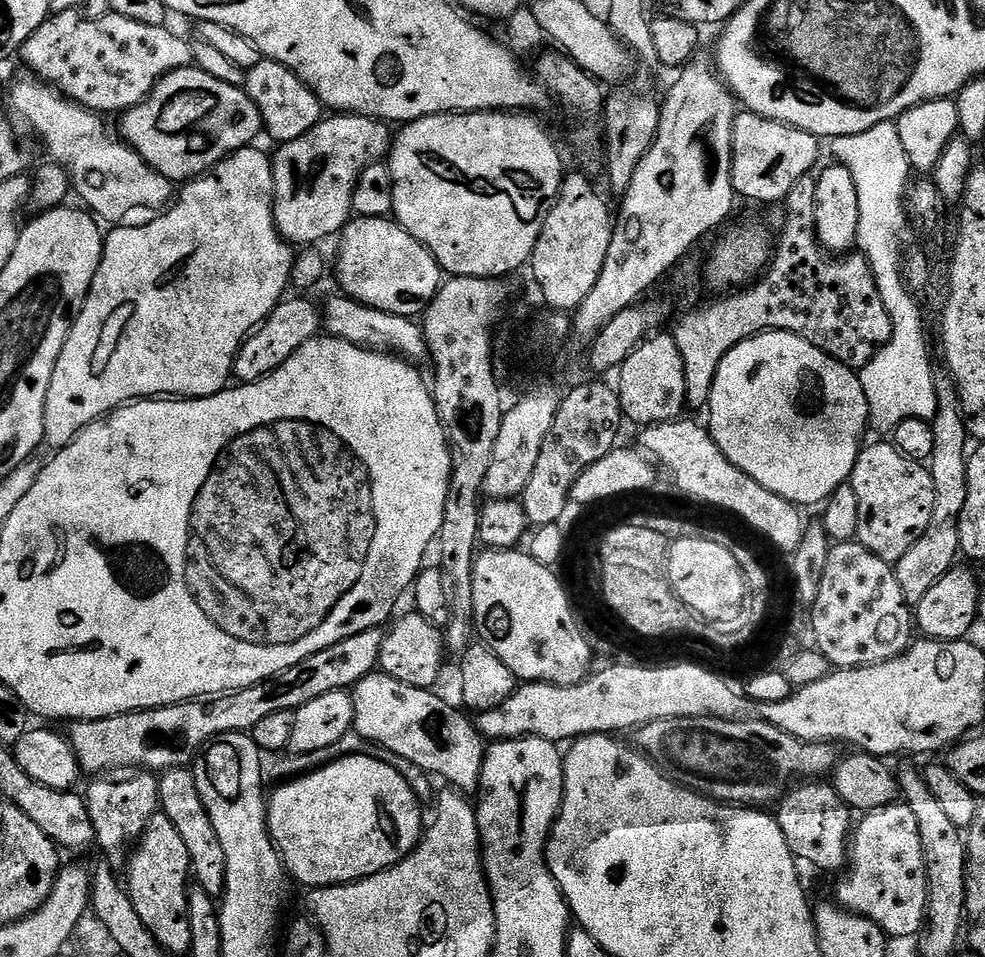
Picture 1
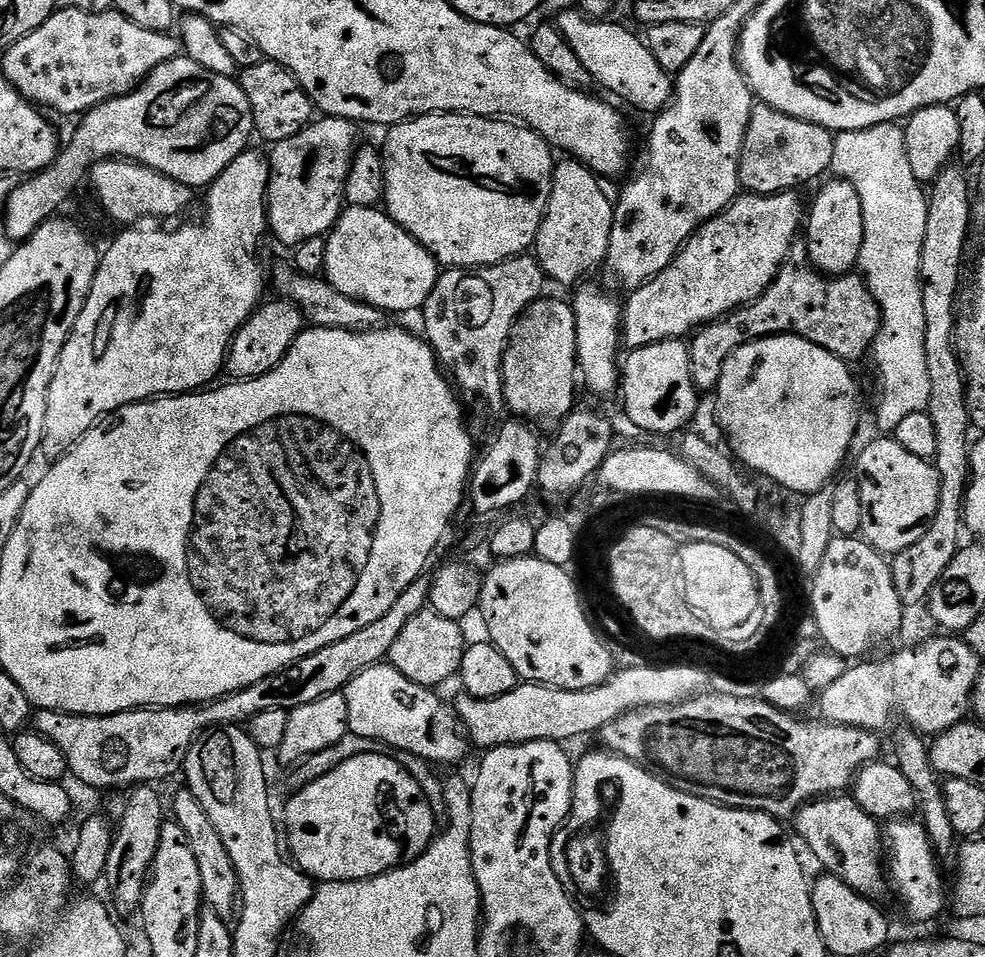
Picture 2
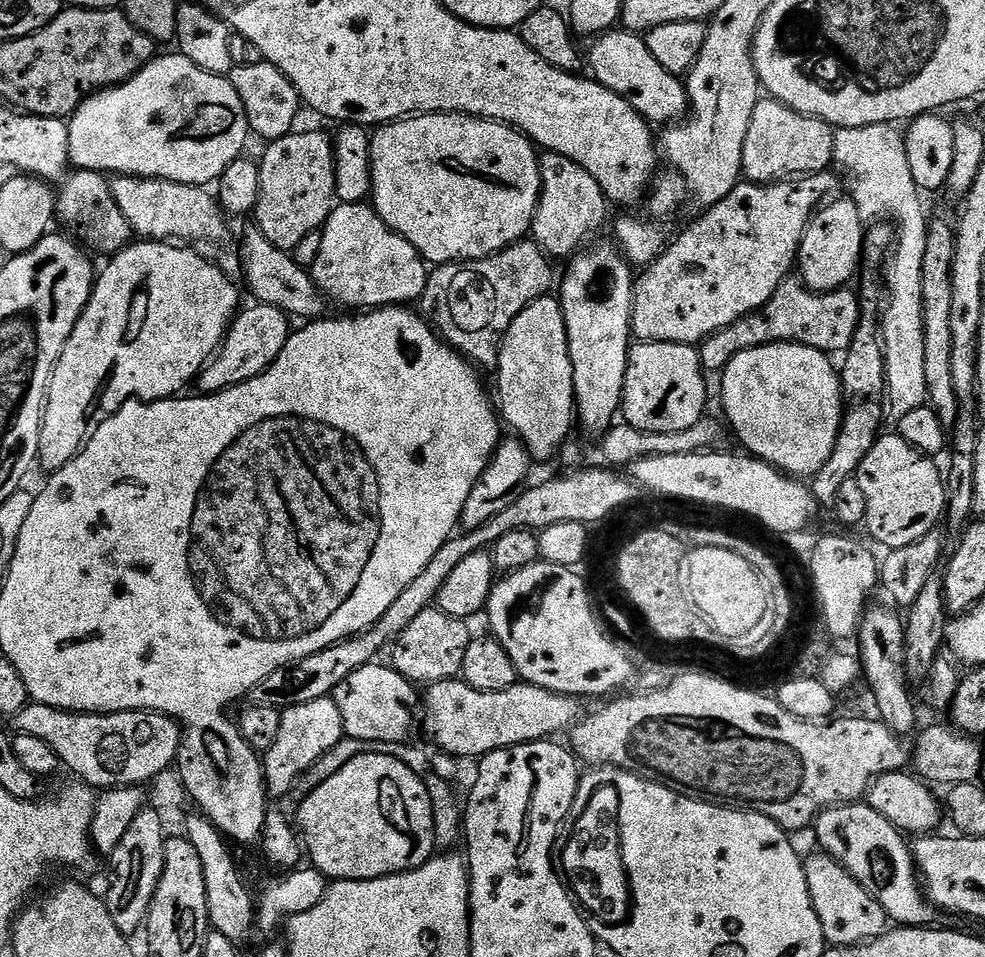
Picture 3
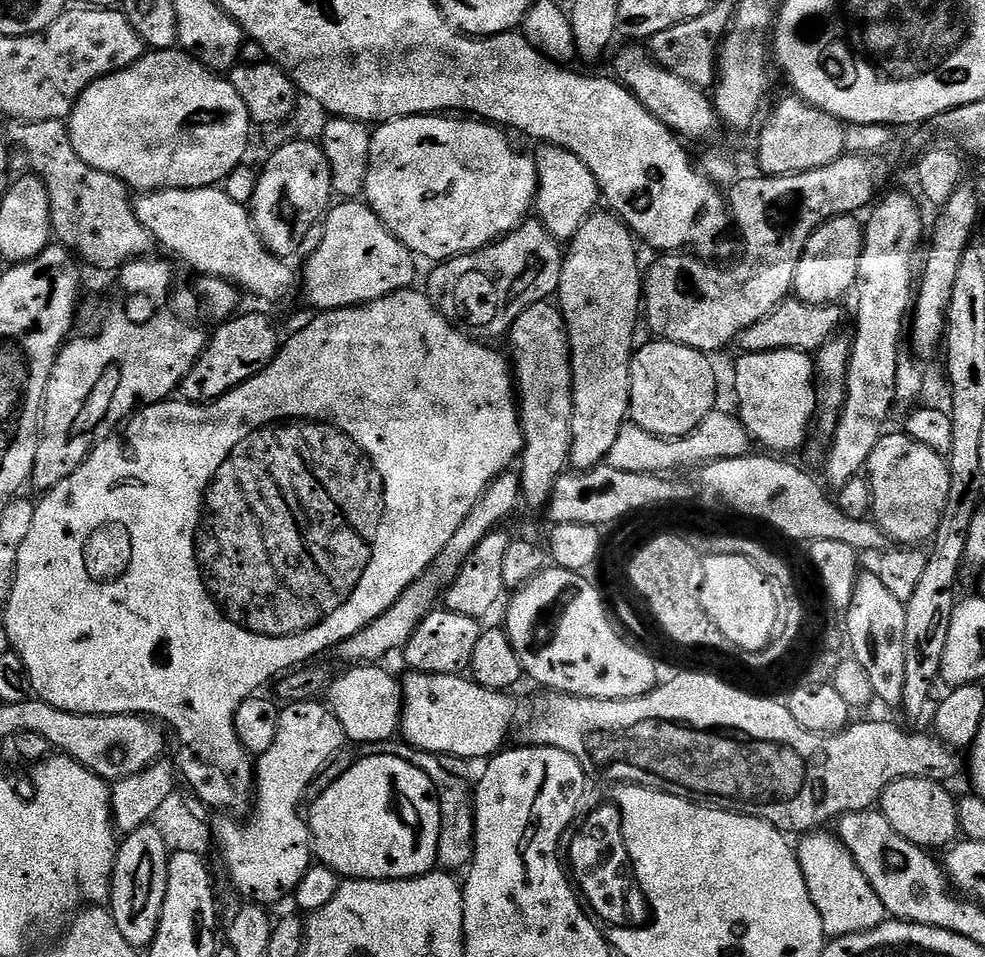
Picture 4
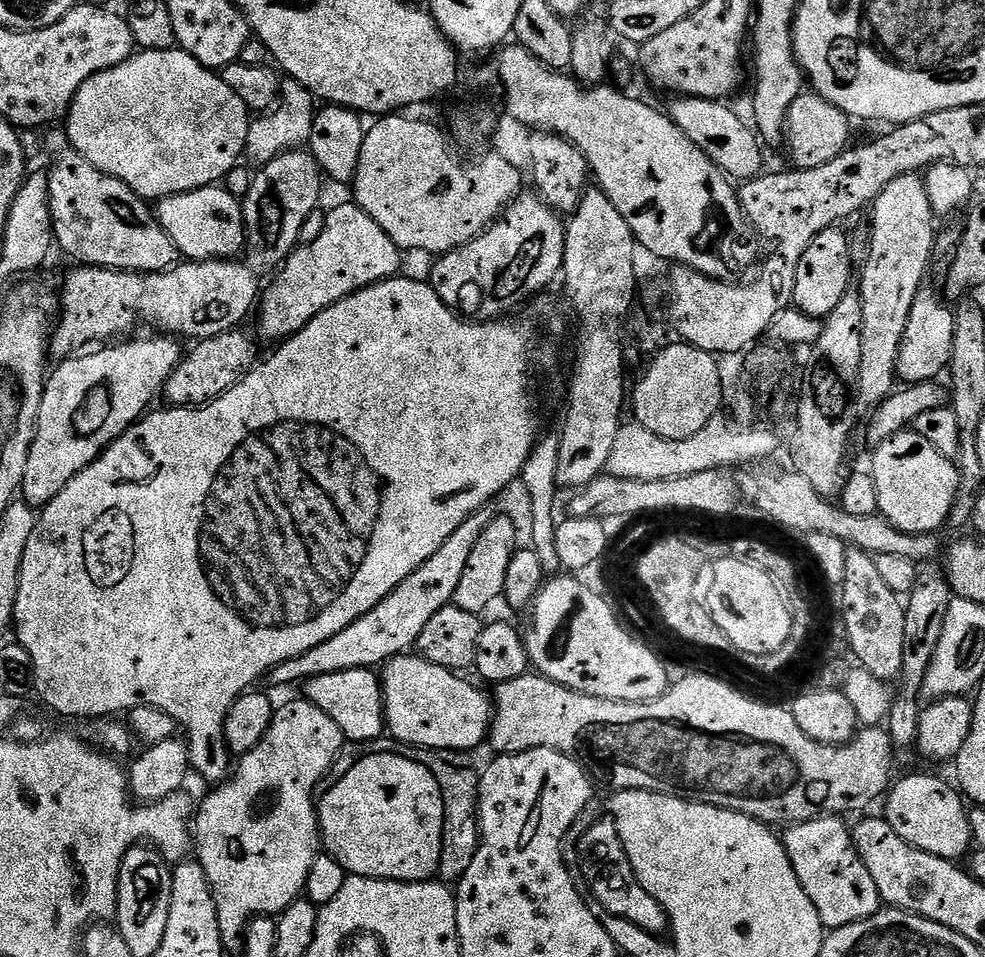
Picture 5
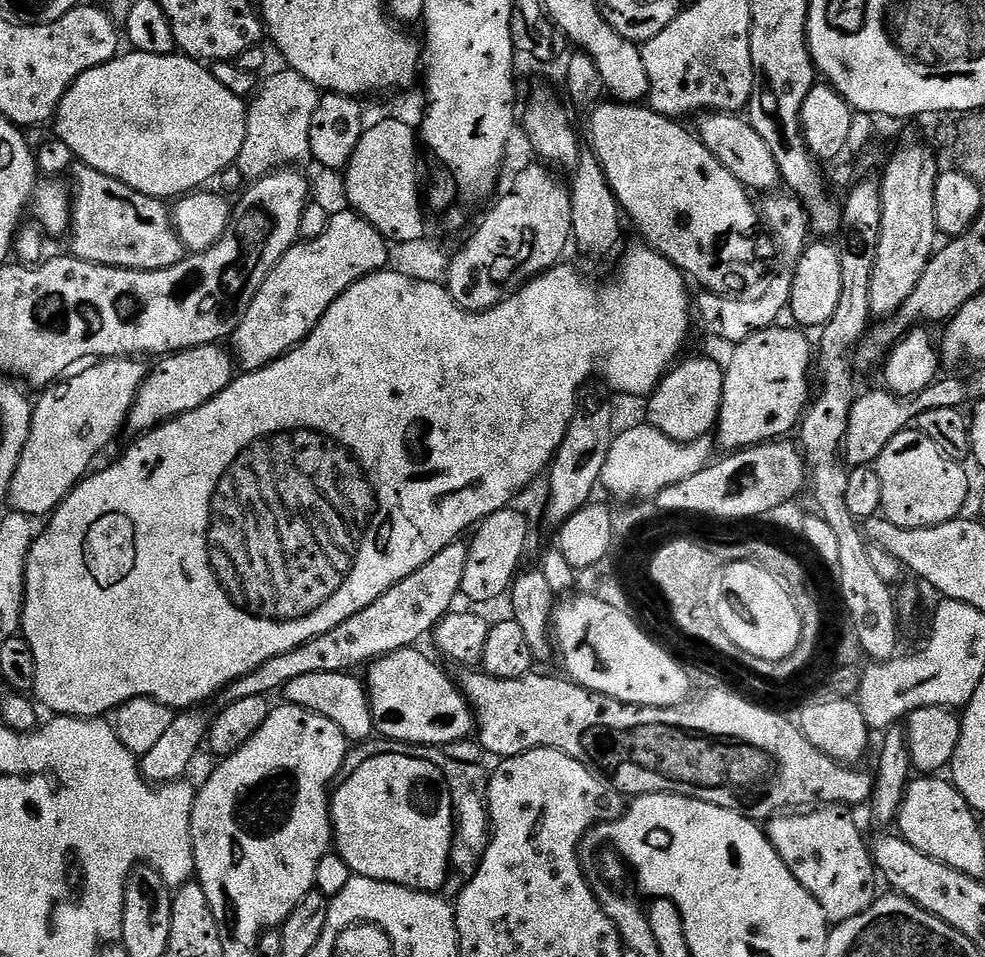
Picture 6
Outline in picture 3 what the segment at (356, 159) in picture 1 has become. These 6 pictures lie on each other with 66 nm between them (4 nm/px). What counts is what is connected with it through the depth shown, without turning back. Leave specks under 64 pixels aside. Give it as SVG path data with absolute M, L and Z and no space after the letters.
M293 131L280 140L267 145L264 160L260 165L260 197L254 209L255 223L262 229L264 237L285 250L295 250L306 234L319 232L328 221L336 200L336 153L334 140L324 132Z

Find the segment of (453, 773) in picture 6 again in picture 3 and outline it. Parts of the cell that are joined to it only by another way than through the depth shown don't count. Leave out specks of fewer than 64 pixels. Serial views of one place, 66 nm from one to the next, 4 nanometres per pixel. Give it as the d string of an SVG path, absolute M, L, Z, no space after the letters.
M345 738L338 742L338 746L334 746L326 754L322 754L322 758L318 758L318 762L314 762L310 766L310 770L306 770L292 784L290 793L293 801L299 802L304 800L310 794L314 794L314 790L318 790L318 786L322 786L322 782L326 782L326 778L330 778L334 774L338 774L338 770L342 770L342 766L346 766L346 762L350 762L354 758L358 758L362 754L386 754L398 758L398 762L402 762L406 766L410 766L410 770L414 770L414 774L418 774L418 778L426 786L426 790L430 794L430 806L434 810L434 838L436 839L437 849L452 850L456 843L461 843L464 834L464 808L462 800L458 795L457 789L450 783L446 782L446 778L441 778L434 767L433 757L428 757L428 752L424 748L419 748L413 742L405 742L403 744L391 744L390 742L366 742L365 740L354 740Z

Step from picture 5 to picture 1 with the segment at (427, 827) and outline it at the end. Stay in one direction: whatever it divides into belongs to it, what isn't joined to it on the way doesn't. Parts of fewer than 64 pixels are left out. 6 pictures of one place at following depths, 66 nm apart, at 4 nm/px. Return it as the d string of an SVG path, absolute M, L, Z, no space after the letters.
M357 755L344 756L340 760L332 761L324 768L317 768L314 772L307 772L305 776L297 776L273 788L276 789L273 792L271 789L270 795L266 800L268 806L268 833L272 836L276 849L280 852L280 861L284 864L287 875L295 883L297 880L298 883L305 884L305 889L308 890L331 888L333 884L353 884L356 880L365 880L374 874L394 867L395 864L401 864L416 849L416 845L420 842L420 837L426 831L424 812L420 809L423 808L422 801L416 797L414 790L410 790L406 778L402 778L402 774L398 770L394 770L394 766L390 766L378 758Z

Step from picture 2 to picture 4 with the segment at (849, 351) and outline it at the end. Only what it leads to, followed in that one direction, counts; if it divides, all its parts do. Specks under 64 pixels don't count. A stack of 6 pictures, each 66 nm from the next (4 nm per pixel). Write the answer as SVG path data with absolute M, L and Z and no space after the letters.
M795 298L783 300L776 309L762 322L754 322L742 332L738 341L741 353L777 352L778 350L794 350L815 354L826 342L835 340L841 331L840 323L844 320L843 307L840 304L823 304L814 306Z

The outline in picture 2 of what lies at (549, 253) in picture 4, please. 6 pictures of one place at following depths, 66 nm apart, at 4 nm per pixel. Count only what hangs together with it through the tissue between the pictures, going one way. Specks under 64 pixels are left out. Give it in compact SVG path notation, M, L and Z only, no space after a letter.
M525 254L489 268L450 268L441 271L434 290L430 290L430 298L422 309L422 336L462 397L463 407L470 413L471 419L473 416L476 420L499 421L499 416L505 415L504 351L508 348L508 337L512 335L512 328L525 308L545 295L544 284L546 285L546 277L542 266L535 255Z

